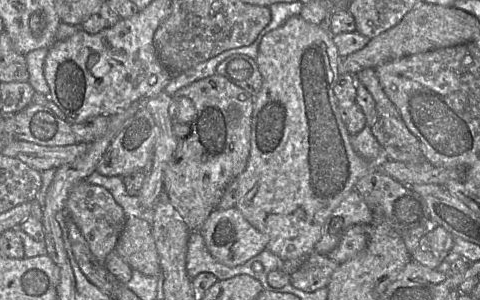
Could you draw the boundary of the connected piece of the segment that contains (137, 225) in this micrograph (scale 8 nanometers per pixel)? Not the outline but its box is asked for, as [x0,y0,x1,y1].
[115,217,161,277]

